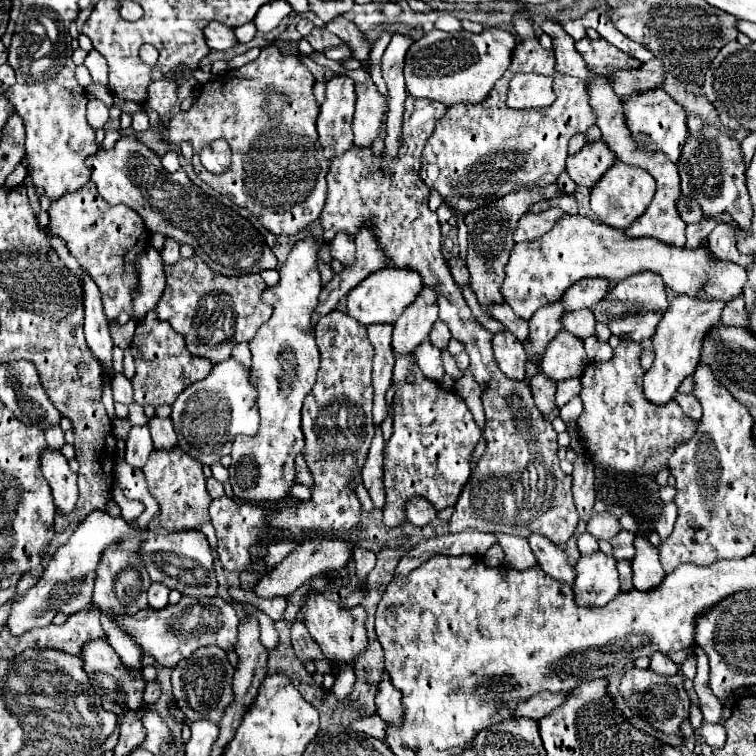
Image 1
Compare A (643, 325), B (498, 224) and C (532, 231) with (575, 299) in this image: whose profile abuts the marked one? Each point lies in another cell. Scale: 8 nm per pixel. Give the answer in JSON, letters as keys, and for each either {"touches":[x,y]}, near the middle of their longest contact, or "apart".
{"A":{"touches":[604,296]},"B":"apart","C":"apart"}

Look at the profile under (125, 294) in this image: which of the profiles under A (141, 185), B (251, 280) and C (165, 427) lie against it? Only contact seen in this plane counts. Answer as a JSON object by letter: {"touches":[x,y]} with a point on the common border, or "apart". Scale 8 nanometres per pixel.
{"A":{"touches":[119,204]},"B":"apart","C":"apart"}

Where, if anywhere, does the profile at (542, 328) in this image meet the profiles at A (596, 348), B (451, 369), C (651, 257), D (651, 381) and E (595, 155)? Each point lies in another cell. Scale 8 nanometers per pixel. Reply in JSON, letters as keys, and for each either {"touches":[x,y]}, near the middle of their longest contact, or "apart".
{"A":"apart","B":"apart","C":{"touches":[543,306]},"D":"apart","E":"apart"}

